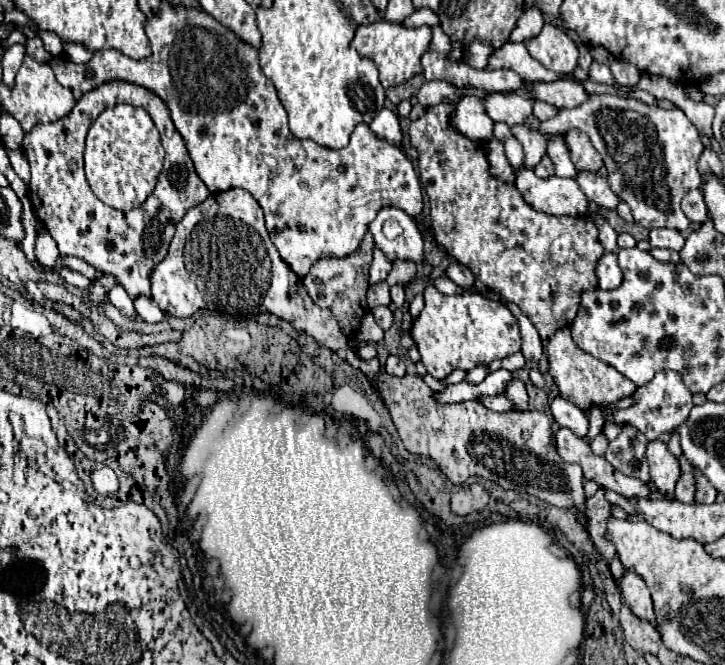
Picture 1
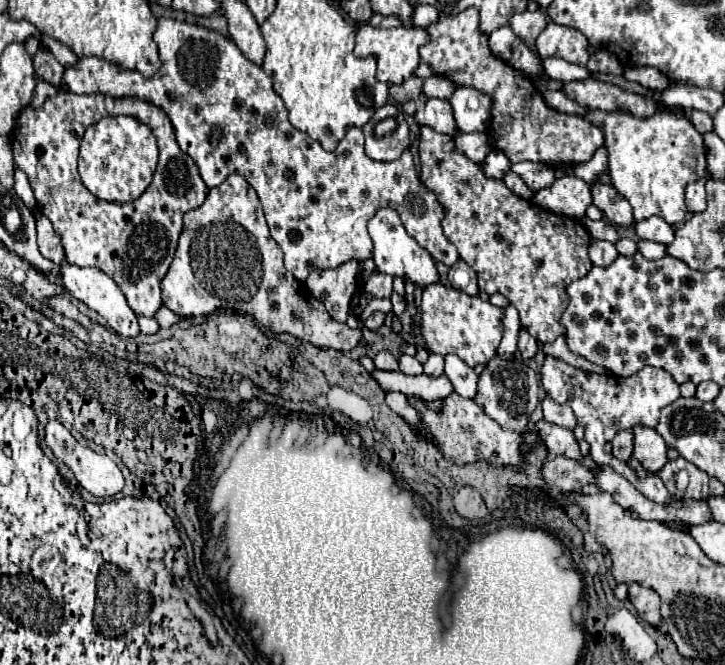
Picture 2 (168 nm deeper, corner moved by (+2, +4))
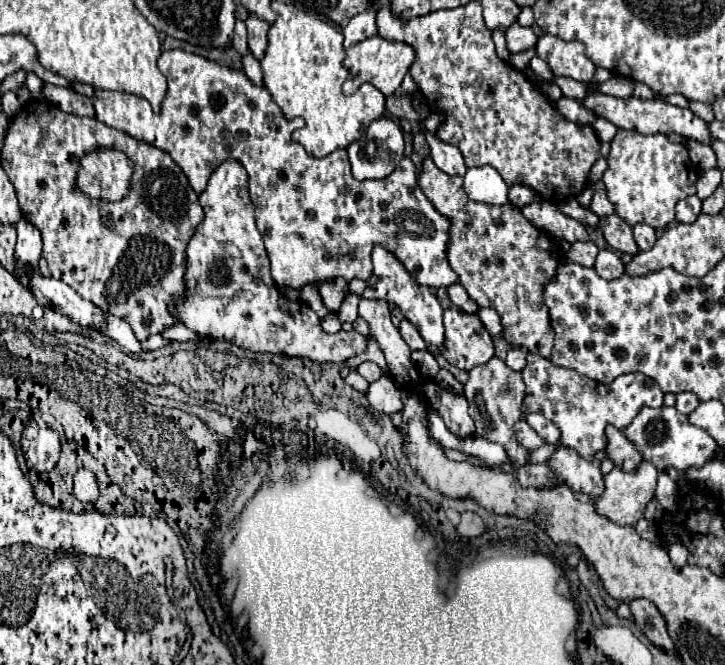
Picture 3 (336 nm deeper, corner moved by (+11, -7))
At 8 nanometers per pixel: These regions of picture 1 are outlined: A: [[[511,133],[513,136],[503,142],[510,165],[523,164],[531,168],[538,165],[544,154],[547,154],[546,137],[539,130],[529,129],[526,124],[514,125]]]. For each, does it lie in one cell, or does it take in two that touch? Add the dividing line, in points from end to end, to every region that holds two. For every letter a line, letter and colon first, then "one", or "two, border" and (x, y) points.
A: two, border (513, 136), (521, 144), (523, 163)

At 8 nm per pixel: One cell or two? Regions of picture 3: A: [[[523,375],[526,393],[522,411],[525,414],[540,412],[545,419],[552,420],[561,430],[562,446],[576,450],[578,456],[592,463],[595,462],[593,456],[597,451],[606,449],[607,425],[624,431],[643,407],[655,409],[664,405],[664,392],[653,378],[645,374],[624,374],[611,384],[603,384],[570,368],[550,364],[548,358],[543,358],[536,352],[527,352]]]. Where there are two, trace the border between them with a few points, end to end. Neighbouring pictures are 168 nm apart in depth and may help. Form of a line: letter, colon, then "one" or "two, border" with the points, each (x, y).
A: one

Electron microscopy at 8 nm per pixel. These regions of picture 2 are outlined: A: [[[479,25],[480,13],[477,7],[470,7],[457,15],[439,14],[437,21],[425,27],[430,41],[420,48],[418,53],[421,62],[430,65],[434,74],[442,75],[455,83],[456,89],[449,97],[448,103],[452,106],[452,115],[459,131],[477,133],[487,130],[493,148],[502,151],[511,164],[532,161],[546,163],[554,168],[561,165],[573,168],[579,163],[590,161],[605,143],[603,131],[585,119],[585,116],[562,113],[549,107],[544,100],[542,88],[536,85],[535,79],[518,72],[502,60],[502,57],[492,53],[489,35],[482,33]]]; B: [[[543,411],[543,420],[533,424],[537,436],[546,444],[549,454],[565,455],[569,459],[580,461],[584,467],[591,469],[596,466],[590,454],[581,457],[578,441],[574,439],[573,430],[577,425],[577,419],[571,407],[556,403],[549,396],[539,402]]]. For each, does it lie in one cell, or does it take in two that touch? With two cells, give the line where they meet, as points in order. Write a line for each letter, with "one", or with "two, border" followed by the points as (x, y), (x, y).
A: two, border (456, 86), (475, 87), (482, 90), (489, 97), (490, 110), (487, 129)
B: two, border (543, 420), (558, 424), (572, 430)

